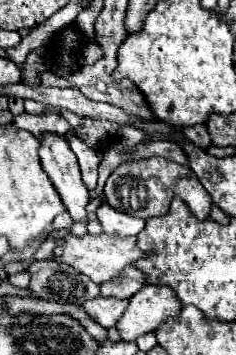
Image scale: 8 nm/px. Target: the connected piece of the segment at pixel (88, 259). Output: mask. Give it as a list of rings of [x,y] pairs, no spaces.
[[[67,235],[63,239],[63,253],[61,253],[61,261],[71,265],[73,269],[81,271],[83,275],[87,275],[93,283],[101,285],[107,281],[115,281],[125,273],[127,265],[135,265],[135,261],[149,257],[151,253],[143,253],[137,247],[137,237],[111,237],[111,235],[83,235],[83,237],[75,237],[75,235]]]

